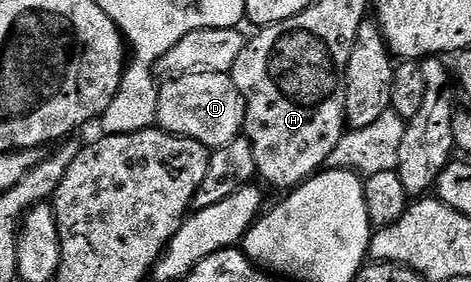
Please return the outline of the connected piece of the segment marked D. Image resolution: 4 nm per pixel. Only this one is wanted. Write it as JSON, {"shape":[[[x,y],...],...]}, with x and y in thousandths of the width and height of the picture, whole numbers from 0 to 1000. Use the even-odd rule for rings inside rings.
{"shape":[[[378,262],[335,319],[335,440],[365,482],[425,504],[448,532],[516,479],[522,365],[488,262]]]}

